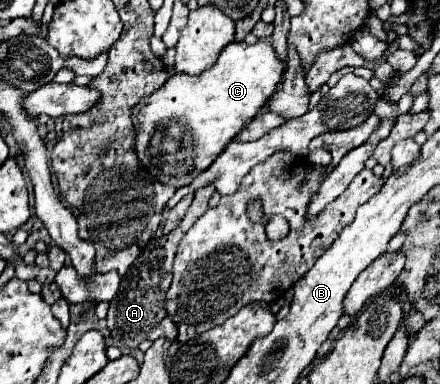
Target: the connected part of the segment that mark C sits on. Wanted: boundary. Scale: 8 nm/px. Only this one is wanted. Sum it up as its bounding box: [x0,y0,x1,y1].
[133,41,287,187]

